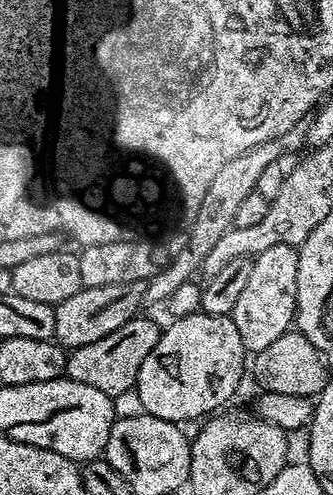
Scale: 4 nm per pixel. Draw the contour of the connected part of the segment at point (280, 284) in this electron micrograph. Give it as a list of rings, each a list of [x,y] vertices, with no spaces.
[[[273,244],[265,252],[255,255],[251,263],[249,280],[241,291],[241,297],[230,314],[237,332],[241,336],[244,351],[252,355],[273,344],[277,336],[292,329],[297,304],[297,260],[299,251],[289,244]]]

